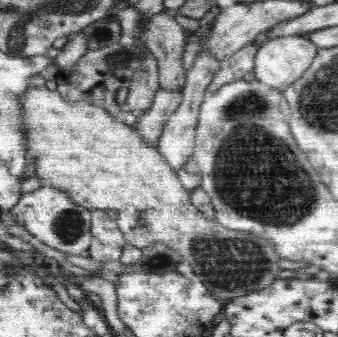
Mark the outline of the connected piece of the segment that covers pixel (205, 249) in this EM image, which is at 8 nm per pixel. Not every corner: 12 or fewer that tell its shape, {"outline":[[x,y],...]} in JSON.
{"outline":[[28,85],[42,184],[172,247],[218,301],[268,288],[273,244],[211,221],[157,147]]}

